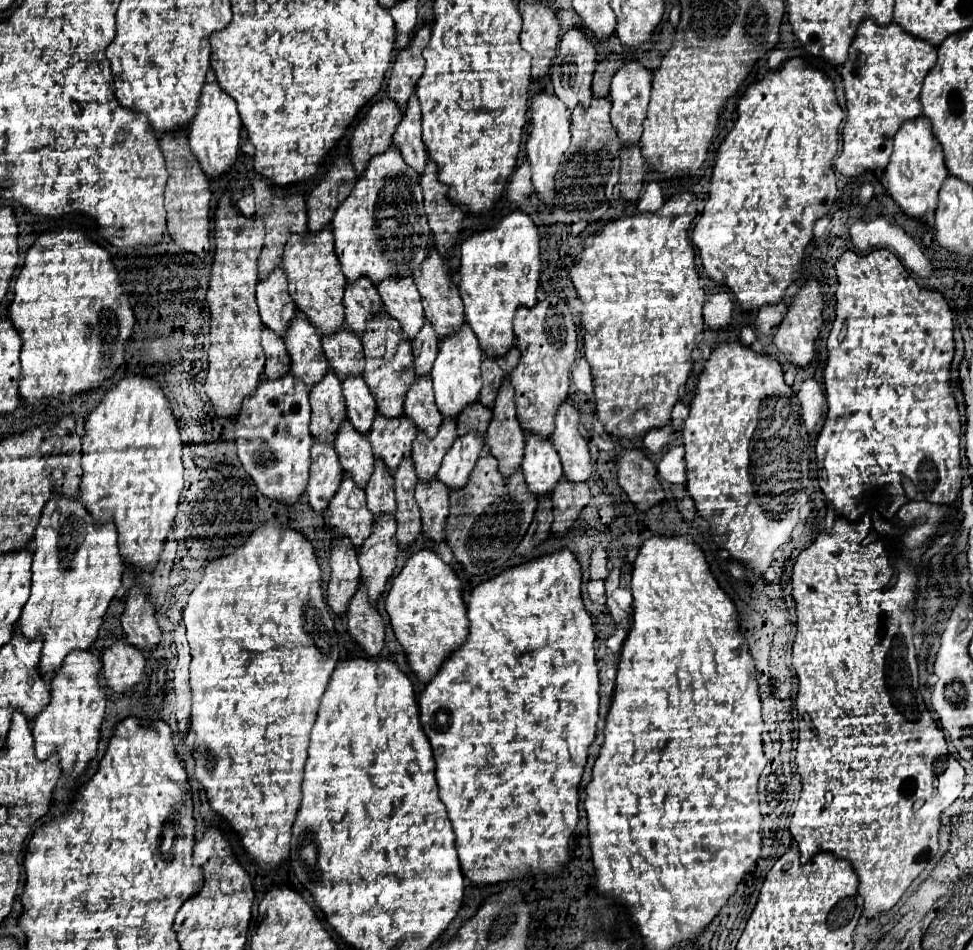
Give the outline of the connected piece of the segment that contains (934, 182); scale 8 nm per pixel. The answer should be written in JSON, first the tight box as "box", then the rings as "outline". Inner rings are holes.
{"box":[884,117,948,219],"outline":[[[926,117],[914,119],[914,123],[904,123],[902,131],[894,137],[894,153],[884,171],[886,193],[900,205],[900,209],[912,217],[922,219],[928,211],[934,211],[938,205],[938,191],[942,181],[948,177],[942,147],[930,131],[930,121]]]}

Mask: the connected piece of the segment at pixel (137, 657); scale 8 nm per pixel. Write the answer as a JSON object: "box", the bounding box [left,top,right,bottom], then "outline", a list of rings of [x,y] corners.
{"box":[102,639,144,695],"outline":[[[124,639],[104,649],[102,653],[102,673],[106,685],[118,695],[132,691],[140,683],[144,665],[144,655],[138,649],[130,647]]]}

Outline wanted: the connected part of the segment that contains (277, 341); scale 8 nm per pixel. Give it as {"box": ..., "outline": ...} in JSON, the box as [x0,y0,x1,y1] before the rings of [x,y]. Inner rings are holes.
{"box":[262,329,290,381],"outline":[[[270,329],[262,331],[262,349],[266,355],[264,375],[268,381],[284,377],[290,371],[290,357],[286,353],[282,337],[274,335]]]}

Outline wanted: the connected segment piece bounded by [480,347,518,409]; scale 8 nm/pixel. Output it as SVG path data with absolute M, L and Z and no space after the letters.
M512 347L510 353L498 359L484 359L482 361L482 393L480 393L480 403L488 409L494 407L494 399L498 395L498 389L502 385L502 379L512 373L512 369L518 365L518 349Z

